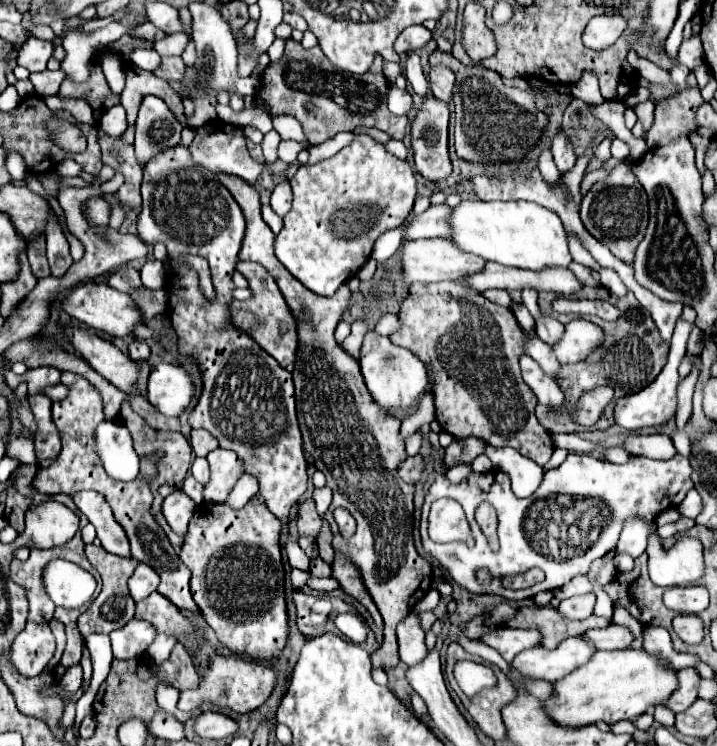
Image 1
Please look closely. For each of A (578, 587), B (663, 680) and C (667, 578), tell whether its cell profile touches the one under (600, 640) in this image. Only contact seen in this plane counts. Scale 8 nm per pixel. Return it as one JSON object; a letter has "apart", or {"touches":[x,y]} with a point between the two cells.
{"A":"apart","B":{"touches":[613,649]},"C":"apart"}

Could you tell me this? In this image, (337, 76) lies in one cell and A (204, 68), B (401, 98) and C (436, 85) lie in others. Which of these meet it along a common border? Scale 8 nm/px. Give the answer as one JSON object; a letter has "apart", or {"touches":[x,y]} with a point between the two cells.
{"A":{"touches":[259,86]},"B":{"touches":[387,105]},"C":"apart"}

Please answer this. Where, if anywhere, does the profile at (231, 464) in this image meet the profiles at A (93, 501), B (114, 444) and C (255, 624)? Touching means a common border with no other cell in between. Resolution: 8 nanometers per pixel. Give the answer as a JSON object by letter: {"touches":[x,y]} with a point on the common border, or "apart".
{"A":"apart","B":"apart","C":{"touches":[214,501]}}

